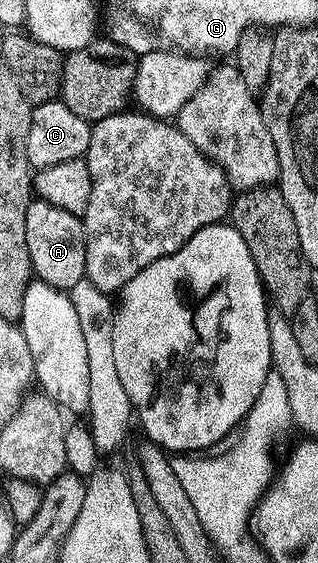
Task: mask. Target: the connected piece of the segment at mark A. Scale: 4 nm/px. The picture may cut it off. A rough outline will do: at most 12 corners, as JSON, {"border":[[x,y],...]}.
{"border":[[41,199],[25,218],[37,280],[86,279],[83,218]]}

